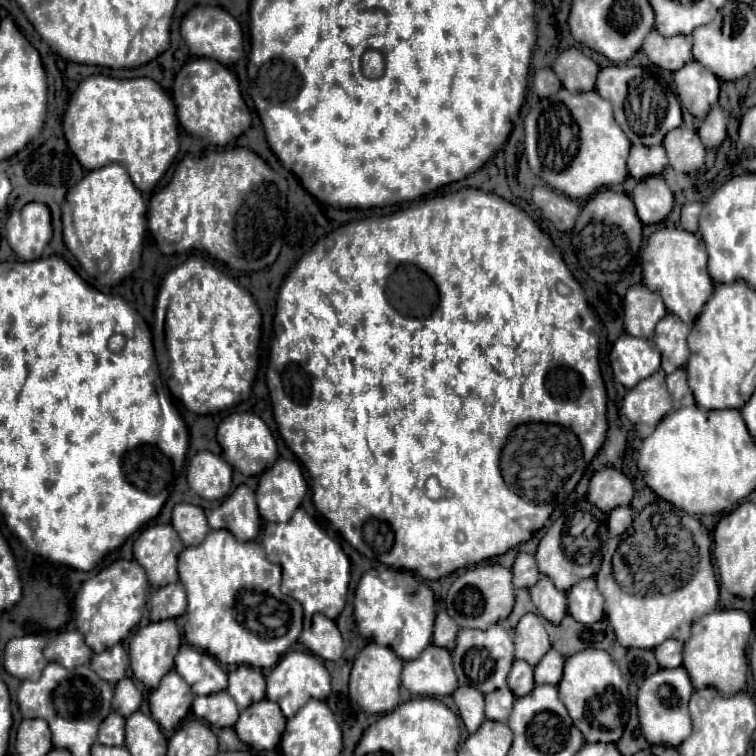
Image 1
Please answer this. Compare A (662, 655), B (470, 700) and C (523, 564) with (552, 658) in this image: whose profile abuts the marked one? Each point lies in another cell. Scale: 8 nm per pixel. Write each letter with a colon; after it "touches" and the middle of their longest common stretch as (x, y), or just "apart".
A: apart
B: apart
C: apart

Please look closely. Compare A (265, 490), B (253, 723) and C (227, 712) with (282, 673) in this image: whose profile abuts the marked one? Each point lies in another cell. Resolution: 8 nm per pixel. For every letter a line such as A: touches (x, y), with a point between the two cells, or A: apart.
A: apart
B: touches (278, 705)
C: apart

